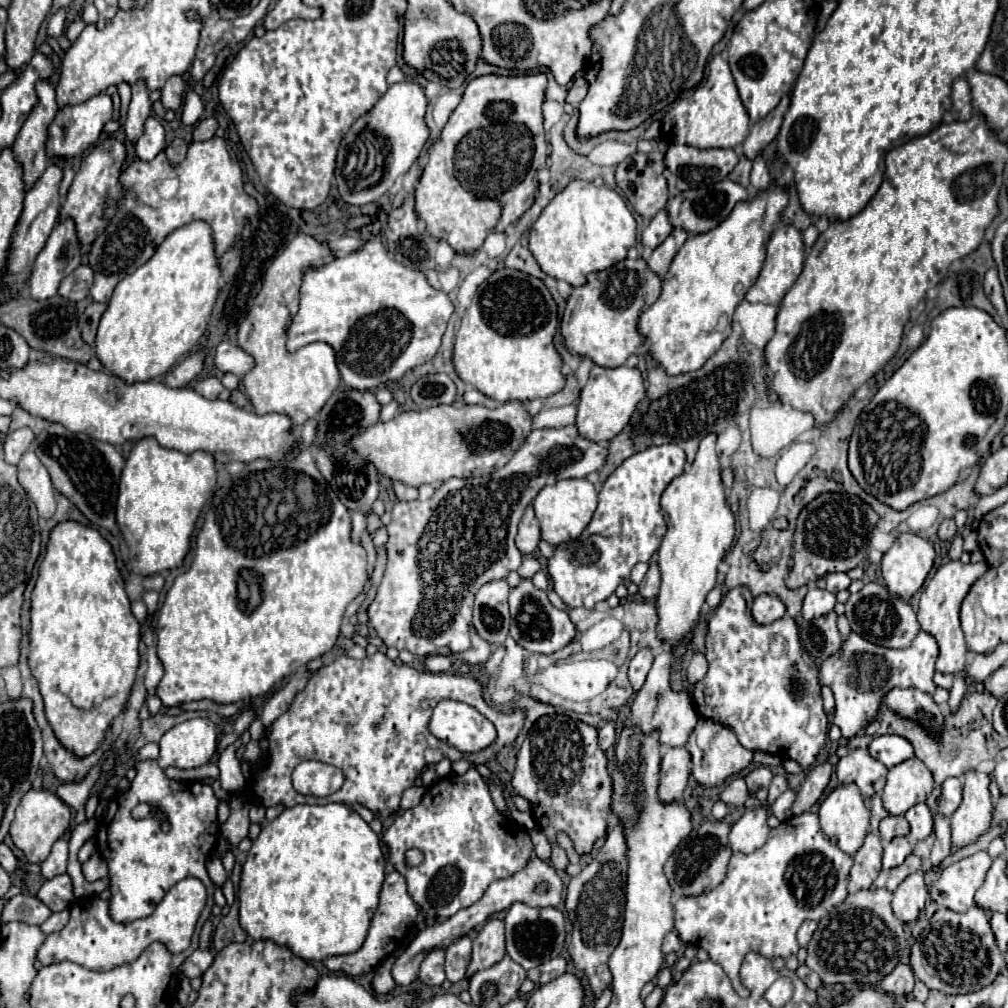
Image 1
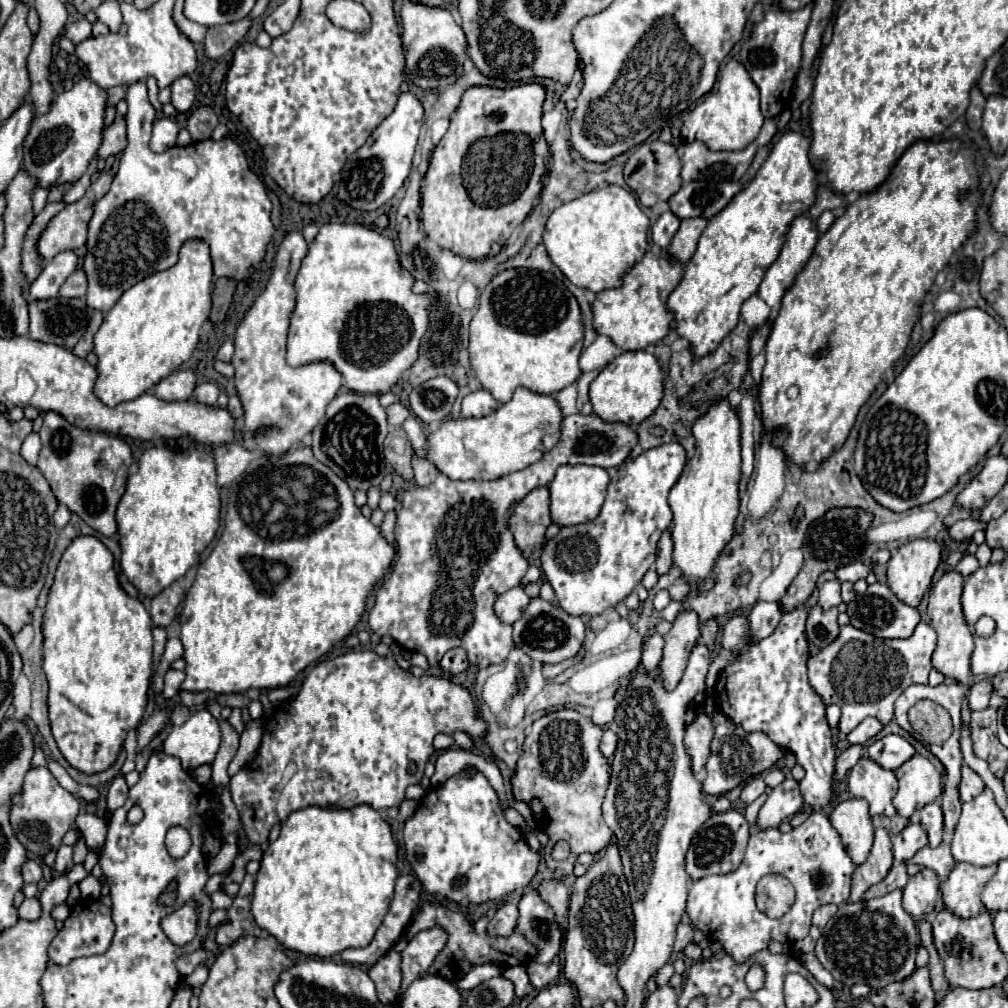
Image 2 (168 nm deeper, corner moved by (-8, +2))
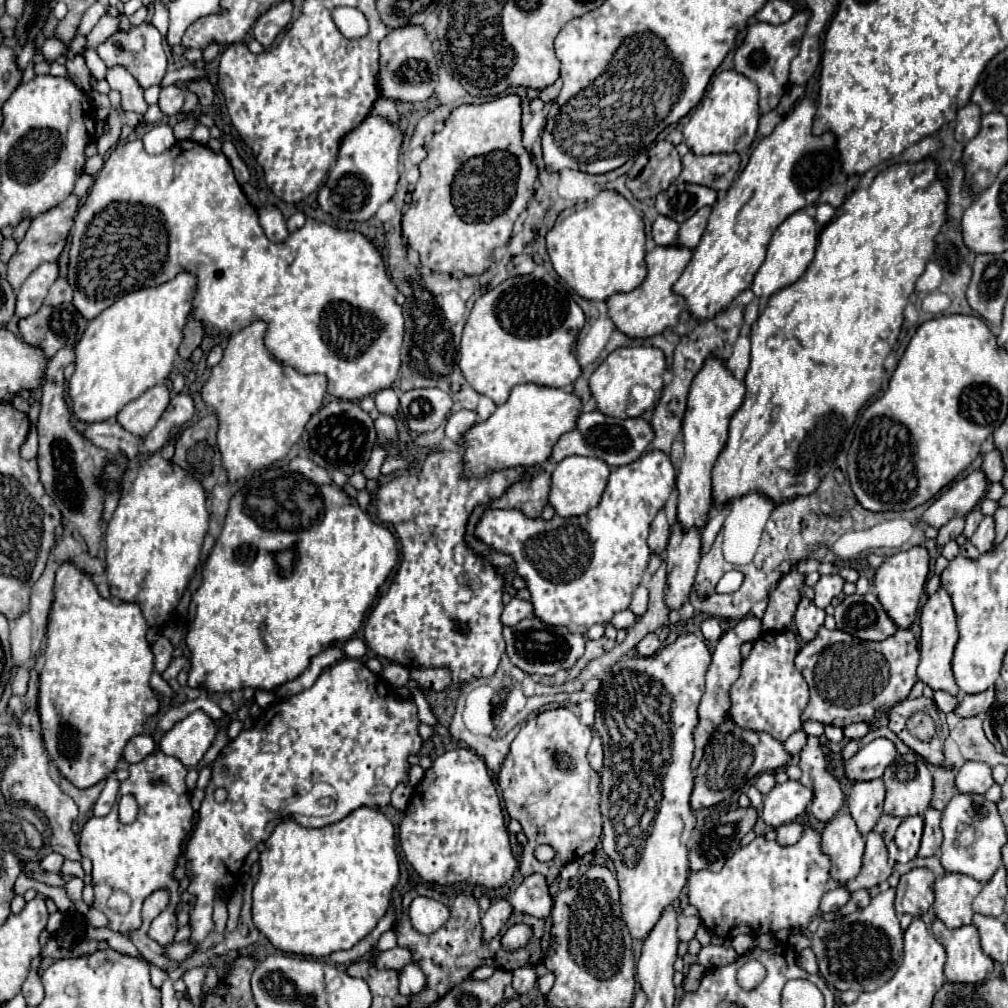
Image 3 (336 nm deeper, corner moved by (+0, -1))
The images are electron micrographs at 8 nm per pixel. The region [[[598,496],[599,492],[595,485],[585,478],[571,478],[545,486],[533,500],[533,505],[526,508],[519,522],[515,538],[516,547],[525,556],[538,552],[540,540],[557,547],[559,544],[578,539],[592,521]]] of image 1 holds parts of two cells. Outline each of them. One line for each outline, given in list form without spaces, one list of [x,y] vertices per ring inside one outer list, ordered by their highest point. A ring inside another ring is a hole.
[[[571,478],[545,486],[533,500],[536,519],[540,525],[541,540],[557,547],[570,540],[576,540],[588,523],[592,521],[597,507],[599,492],[595,485],[585,478]]]
[[[531,505],[526,508],[519,522],[517,536],[515,538],[516,547],[523,556],[536,554],[540,540],[540,525],[538,519],[536,519],[534,507]]]

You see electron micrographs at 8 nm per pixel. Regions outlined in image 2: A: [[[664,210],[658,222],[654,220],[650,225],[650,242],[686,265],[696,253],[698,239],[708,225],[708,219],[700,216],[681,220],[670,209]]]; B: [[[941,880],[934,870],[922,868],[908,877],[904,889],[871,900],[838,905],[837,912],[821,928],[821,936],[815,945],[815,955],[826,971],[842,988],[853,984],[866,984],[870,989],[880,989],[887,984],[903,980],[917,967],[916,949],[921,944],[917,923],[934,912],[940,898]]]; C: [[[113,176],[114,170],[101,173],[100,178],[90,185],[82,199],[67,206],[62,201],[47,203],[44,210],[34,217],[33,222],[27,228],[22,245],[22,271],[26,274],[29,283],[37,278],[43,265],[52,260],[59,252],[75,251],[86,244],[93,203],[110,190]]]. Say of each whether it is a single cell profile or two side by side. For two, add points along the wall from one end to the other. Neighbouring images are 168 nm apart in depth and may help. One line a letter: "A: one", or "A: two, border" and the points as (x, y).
A: two, border (681, 220), (672, 236), (665, 251)
B: two, border (903, 889), (902, 906), (917, 922)
C: two, border (65, 205), (48, 221), (35, 242), (37, 254), (44, 263)

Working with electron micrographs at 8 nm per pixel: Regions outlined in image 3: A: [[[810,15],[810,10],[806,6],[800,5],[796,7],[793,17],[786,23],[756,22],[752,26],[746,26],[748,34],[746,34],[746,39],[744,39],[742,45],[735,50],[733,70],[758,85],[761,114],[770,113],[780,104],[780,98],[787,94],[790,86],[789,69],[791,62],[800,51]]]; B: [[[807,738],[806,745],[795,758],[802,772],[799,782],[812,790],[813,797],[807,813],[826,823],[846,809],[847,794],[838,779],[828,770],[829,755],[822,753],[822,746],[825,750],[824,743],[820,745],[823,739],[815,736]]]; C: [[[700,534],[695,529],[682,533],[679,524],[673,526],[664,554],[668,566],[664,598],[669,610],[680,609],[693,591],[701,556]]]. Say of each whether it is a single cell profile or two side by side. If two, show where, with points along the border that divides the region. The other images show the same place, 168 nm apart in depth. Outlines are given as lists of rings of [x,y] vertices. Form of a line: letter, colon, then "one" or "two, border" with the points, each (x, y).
A: one
B: one
C: one

